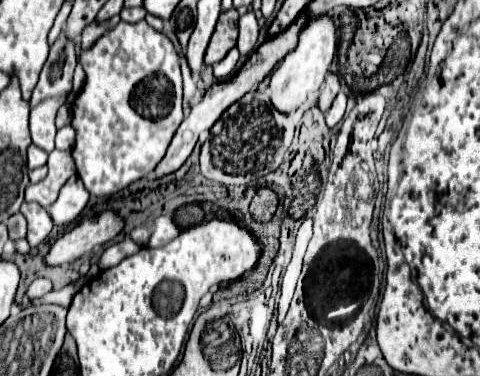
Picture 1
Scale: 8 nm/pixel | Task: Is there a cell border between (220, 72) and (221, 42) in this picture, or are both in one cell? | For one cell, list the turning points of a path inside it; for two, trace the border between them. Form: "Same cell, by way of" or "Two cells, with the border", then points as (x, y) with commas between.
Two cells, with the border (213, 66), (222, 61), (228, 54), (228, 51), (236, 46)

